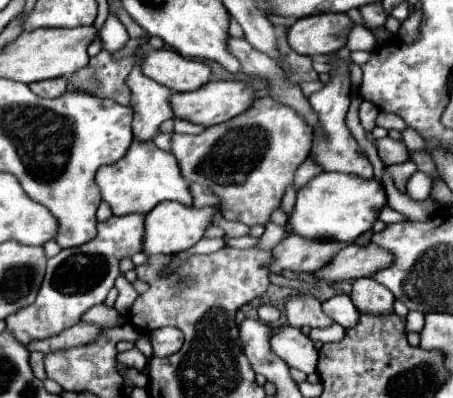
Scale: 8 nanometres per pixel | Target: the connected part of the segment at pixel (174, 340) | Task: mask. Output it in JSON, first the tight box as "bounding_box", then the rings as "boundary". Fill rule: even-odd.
{"bounding_box":[151,327,183,357],"boundary":[[[163,327],[151,331],[151,345],[153,345],[153,355],[155,357],[169,357],[177,353],[183,345],[183,333],[175,327]]]}

